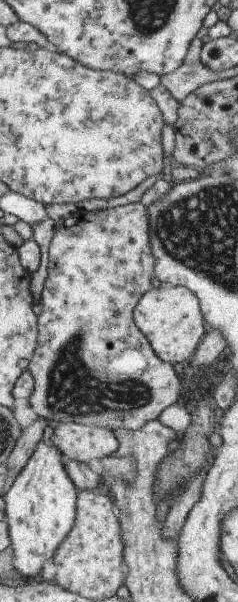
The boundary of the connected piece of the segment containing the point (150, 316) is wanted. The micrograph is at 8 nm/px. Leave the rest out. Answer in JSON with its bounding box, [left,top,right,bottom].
[131,285,205,366]

